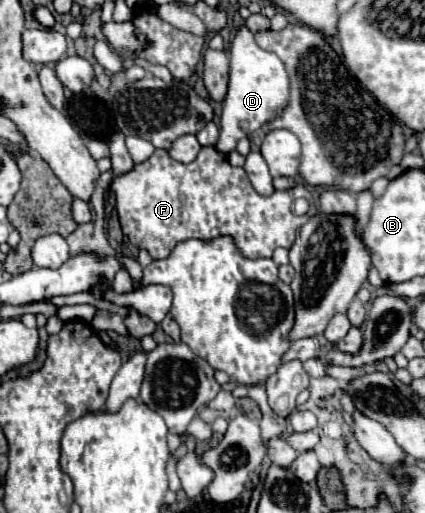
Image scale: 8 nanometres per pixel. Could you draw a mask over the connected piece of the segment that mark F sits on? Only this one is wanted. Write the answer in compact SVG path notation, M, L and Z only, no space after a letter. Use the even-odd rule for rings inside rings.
M203 147L199 151L197 159L191 163L173 161L167 155L167 151L157 149L151 155L151 159L147 159L145 163L135 165L131 171L127 171L123 175L117 175L111 181L111 191L115 193L115 209L117 209L123 233L127 235L131 245L135 245L137 249L147 249L153 259L167 259L179 241L187 241L187 239L211 241L211 239L217 239L223 235L233 237L235 247L247 259L271 257L277 247L289 249L291 243L295 241L297 229L309 219L309 215L317 213L317 209L313 205L313 197L303 185L295 185L285 191L273 191L271 195L259 195L251 187L243 167L233 167L227 161L227 157L223 153L219 153L215 147ZM299 197L309 201L309 215L293 213L293 203Z

